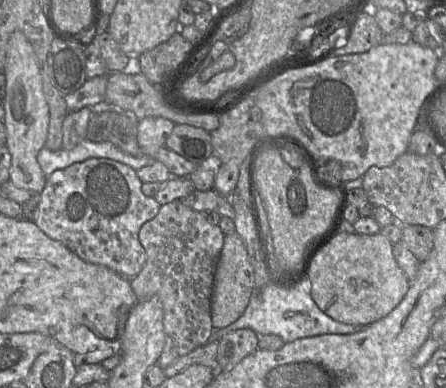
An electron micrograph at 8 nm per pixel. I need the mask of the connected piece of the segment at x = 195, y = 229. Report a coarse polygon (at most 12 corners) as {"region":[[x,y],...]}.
{"region":[[179,199],[138,239],[130,283],[162,302],[162,369],[209,341],[224,244]]}

